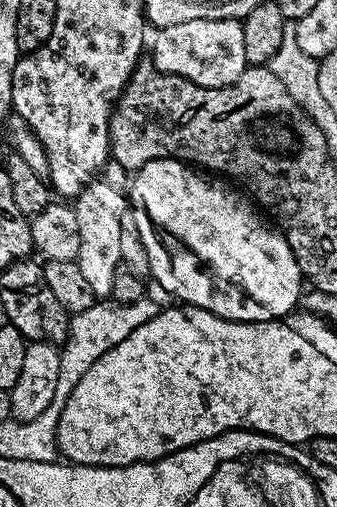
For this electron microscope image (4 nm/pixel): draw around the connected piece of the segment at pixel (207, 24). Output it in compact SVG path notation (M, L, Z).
M236 18L188 20L184 24L163 26L154 38L154 67L165 74L178 74L204 88L220 88L240 80L247 68L244 56L244 28Z

